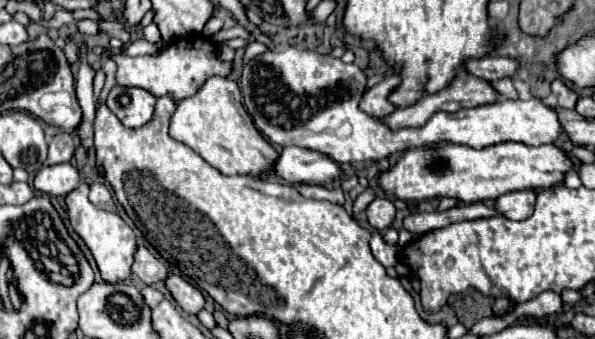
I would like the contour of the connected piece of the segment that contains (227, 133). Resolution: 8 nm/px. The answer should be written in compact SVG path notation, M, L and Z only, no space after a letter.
M211 77L193 97L179 101L177 111L171 117L169 135L189 145L209 165L225 175L249 175L255 179L263 179L265 175L275 173L279 153L255 129L251 115L243 107L237 83L227 77Z

